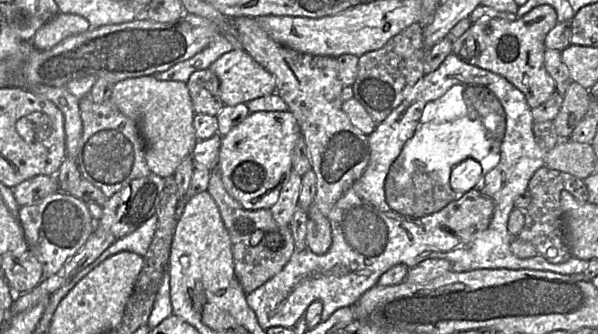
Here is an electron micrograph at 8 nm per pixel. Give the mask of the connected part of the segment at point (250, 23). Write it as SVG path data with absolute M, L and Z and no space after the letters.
M237 17L232 19L243 49L263 68L274 75L276 93L288 105L289 111L297 119L309 152L312 170L316 175L316 195L307 210L308 217L312 213L327 216L340 197L358 180L370 160L368 136L355 127L342 109L341 92L344 85L338 76L337 57L315 56L293 50L275 42L257 23L255 18Z

